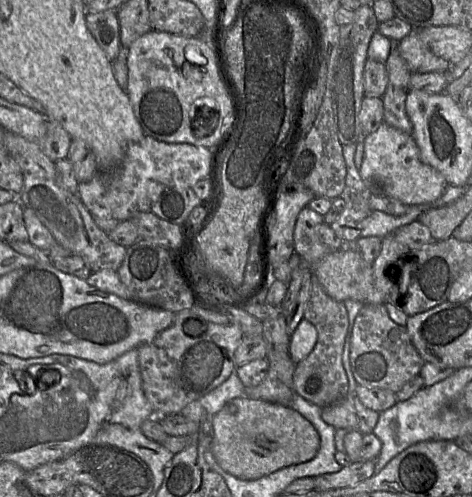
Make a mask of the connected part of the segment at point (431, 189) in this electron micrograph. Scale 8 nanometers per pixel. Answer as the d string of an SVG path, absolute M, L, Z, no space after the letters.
M385 122L376 131L364 136L364 154L359 173L366 184L379 186L386 196L407 205L432 203L448 185L439 171L421 160L413 136Z

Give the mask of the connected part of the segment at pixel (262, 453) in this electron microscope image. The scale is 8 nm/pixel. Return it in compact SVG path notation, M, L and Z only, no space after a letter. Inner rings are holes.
M239 397L227 402L212 417L212 442L210 451L219 466L240 480L255 480L279 469L301 464L313 459L320 448L320 435L315 427L298 411L289 406Z

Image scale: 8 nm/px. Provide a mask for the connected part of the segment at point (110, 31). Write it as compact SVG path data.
M105 10L97 13L86 13L85 22L88 30L95 38L110 61L119 55L120 30L116 10Z

